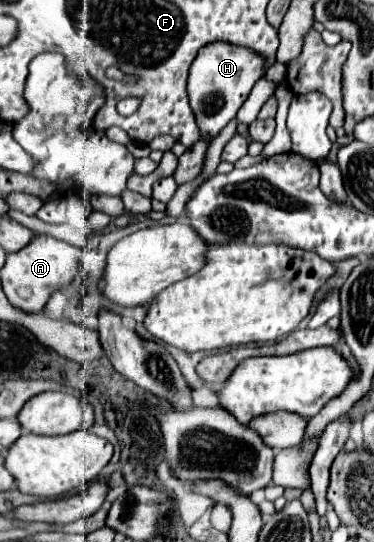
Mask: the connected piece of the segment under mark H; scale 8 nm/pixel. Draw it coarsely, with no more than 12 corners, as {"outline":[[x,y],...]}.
{"outline":[[214,41],[188,77],[202,139],[236,117],[262,57]]}

